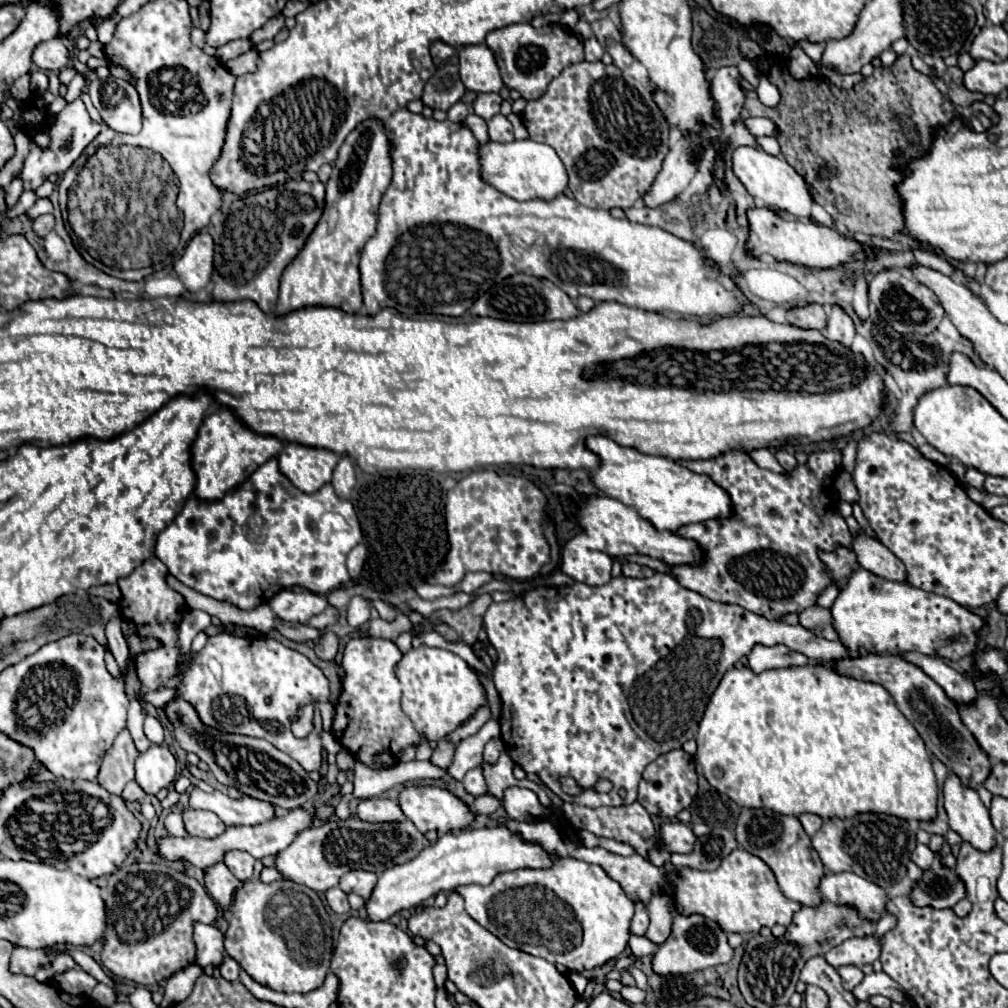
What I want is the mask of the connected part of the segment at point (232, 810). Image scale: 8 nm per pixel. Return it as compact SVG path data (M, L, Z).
M194 787L194 791L190 793L190 809L212 811L220 817L220 821L226 827L258 825L274 817L274 807L270 803L246 797L246 795L244 795L244 801L238 801L238 799L230 799L220 791L204 793L198 787Z

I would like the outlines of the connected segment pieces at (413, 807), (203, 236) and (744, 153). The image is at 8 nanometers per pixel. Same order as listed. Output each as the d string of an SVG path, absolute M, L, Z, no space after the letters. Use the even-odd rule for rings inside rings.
M420 785L420 787L404 787L398 795L398 805L402 809L402 813L416 825L416 829L420 829L422 833L426 831L438 831L438 833L448 833L454 829L462 829L468 827L474 821L474 813L470 807L466 807L458 797L454 797L448 789L440 789L440 787L432 787L432 785Z
M200 231L192 237L184 255L174 263L174 271L178 279L184 283L184 287L190 293L194 293L210 281L212 269L214 269L214 241L210 233Z
M736 147L732 153L732 171L734 175L742 181L746 191L762 205L780 209L784 213L790 213L798 219L808 219L810 217L810 207L812 207L812 195L808 191L808 185L804 179L780 157L768 155L766 151L758 147Z

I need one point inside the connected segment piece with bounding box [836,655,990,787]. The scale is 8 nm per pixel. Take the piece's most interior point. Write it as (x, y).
(923, 702)

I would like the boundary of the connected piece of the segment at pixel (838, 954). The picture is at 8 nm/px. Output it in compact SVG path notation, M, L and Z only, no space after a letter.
M856 937L856 939L848 939L840 945L836 945L834 949L830 949L824 959L832 965L832 967L842 967L842 965L856 965L856 967L864 967L866 963L874 963L880 955L880 943L878 939L872 937Z

